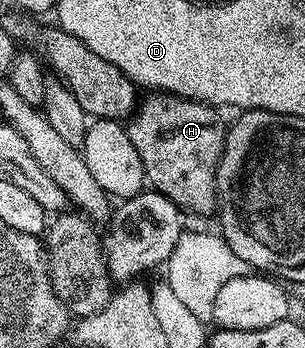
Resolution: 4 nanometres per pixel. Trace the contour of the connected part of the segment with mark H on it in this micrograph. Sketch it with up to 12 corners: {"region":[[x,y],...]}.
{"region":[[150,94],[125,128],[152,190],[217,209],[214,108]]}

